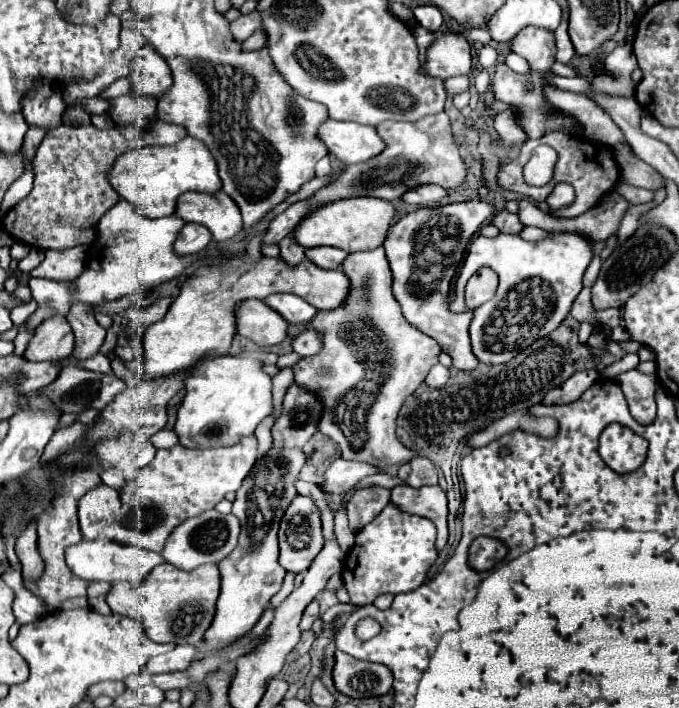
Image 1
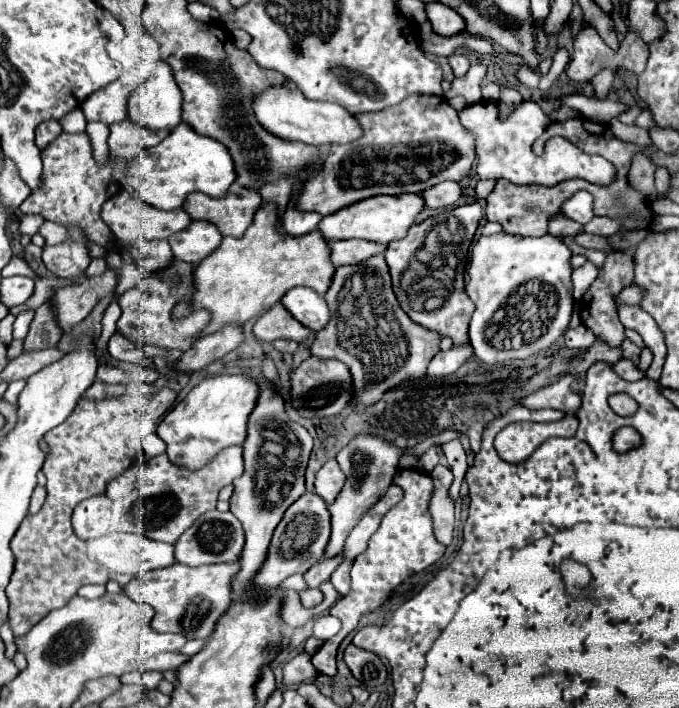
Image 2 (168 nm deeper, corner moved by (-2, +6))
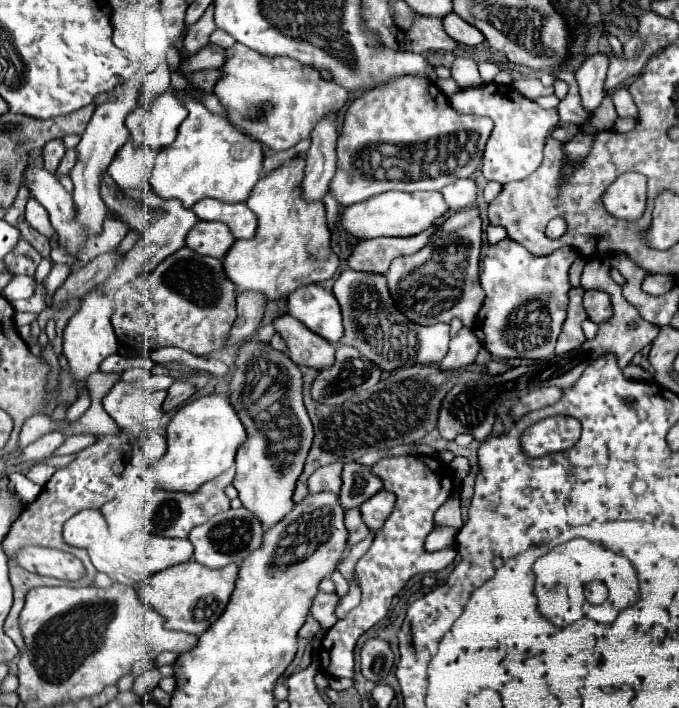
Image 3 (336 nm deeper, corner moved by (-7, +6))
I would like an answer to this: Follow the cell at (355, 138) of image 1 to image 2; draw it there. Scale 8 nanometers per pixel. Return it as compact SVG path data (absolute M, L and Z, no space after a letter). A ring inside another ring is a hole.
M287 80L283 86L271 86L269 90L255 94L253 112L255 120L267 132L273 132L273 136L281 140L293 142L297 138L297 142L321 146L321 144L347 144L361 136L361 126L345 108L339 108L339 104L323 100L307 100L307 96L303 96L303 92L299 92L295 82L291 80Z

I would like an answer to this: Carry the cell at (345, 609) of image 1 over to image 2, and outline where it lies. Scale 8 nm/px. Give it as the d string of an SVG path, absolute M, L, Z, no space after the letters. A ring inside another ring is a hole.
M323 614L315 620L315 628L313 628L313 638L317 640L329 640L331 636L335 636L337 632L341 630L341 620L335 618L335 616L329 616L329 614Z

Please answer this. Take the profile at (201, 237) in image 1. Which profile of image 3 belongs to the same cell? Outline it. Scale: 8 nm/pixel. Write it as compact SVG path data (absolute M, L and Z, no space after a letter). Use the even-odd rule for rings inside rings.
M198 222L186 236L186 246L192 252L212 256L212 258L222 258L224 252L232 246L236 238L232 236L230 228L222 222Z

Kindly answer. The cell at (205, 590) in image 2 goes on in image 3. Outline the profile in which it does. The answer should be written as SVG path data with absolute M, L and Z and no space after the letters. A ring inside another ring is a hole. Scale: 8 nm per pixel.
M186 562L152 574L146 582L138 584L138 594L146 604L150 604L164 616L166 620L164 628L200 636L222 616L234 590L236 576L238 576L236 564L228 564L224 568L214 570L196 562Z

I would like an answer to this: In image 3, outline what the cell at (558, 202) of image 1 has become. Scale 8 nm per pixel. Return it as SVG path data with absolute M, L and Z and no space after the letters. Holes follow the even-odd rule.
M634 172L616 178L602 194L604 208L620 220L638 220L646 210L646 178Z

